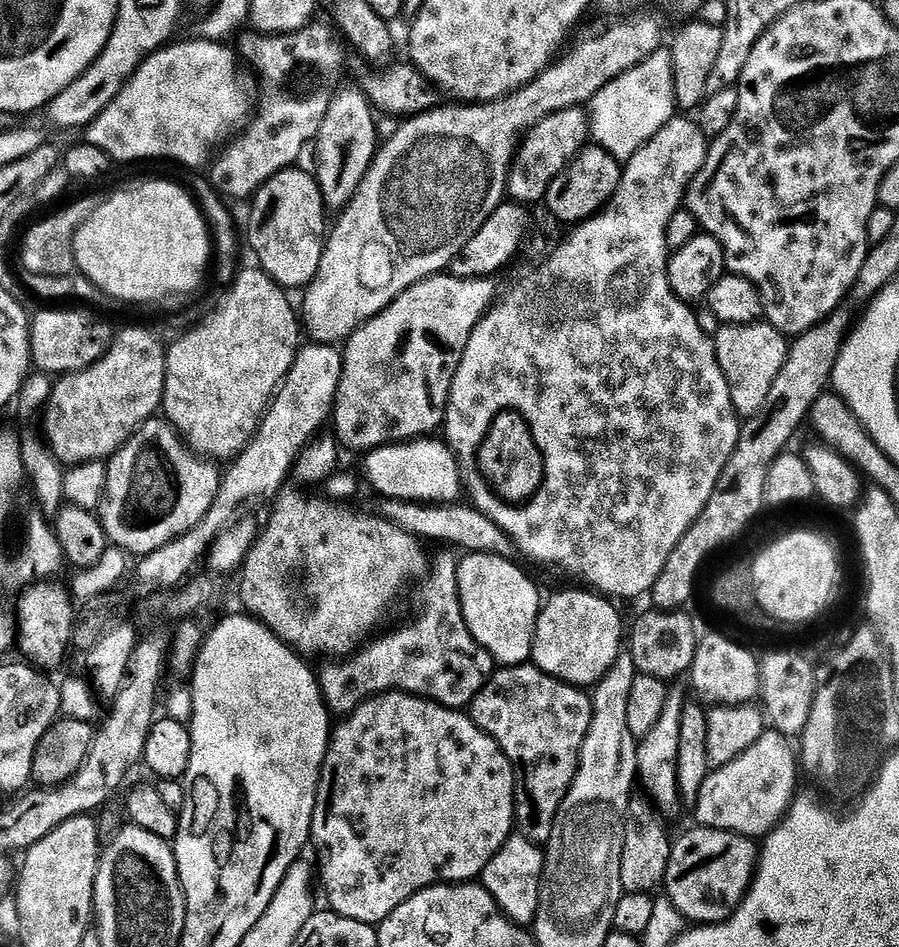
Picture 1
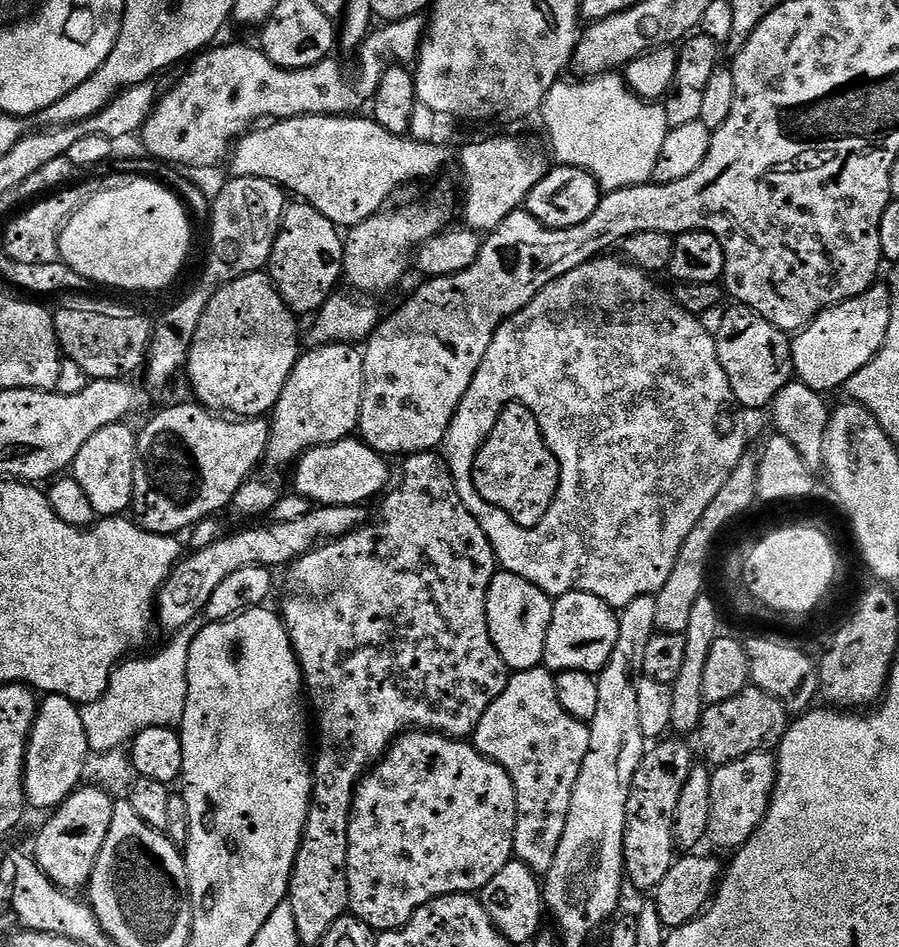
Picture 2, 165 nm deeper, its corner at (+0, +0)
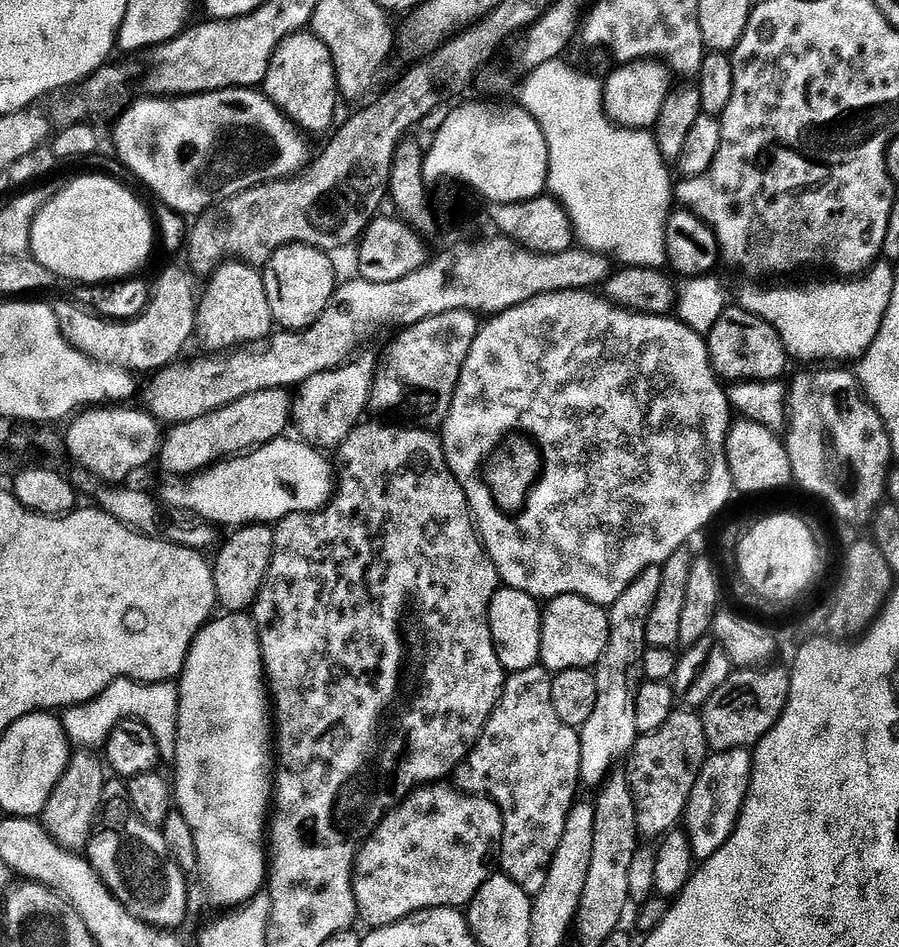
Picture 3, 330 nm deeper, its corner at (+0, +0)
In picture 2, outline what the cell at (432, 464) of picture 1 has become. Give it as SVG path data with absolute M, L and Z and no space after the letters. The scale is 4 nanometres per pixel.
M345 438L337 444L309 448L294 464L296 488L301 493L296 492L305 501L316 500L312 502L320 506L363 505L365 503L363 500L376 495L379 497L389 487L388 468L384 465L384 460L385 457L376 449L369 448L367 444L356 438Z

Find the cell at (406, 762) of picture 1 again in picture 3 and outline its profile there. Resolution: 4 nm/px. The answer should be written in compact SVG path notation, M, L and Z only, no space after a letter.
M431 782L415 789L380 820L360 848L356 869L352 871L352 889L359 919L365 920L369 929L397 924L428 908L463 909L493 875L494 861L504 837L504 815L499 805L487 795L459 792L446 783Z

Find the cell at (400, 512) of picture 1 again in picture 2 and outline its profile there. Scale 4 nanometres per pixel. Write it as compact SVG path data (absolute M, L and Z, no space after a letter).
M316 506L313 509L313 512L307 513L305 511L303 514L298 515L296 519L288 519L280 523L269 523L269 528L248 528L245 532L238 533L237 536L221 535L210 546L195 549L191 553L193 556L188 556L185 560L183 557L168 573L164 583L160 586L158 604L160 600L161 626L168 632L176 632L179 628L186 627L195 616L199 617L203 613L210 594L214 594L214 590L218 588L219 583L225 578L230 578L230 574L234 574L234 570L239 568L276 570L279 564L291 565L300 556L311 552L313 548L325 542L339 540L347 532L353 532L356 528L361 527L362 521L365 519L365 517L363 518L365 509L360 506Z

